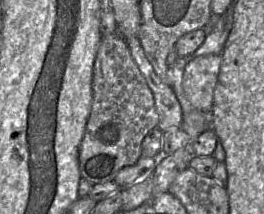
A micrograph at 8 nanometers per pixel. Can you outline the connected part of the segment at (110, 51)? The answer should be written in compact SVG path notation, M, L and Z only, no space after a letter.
M119 34L103 35L93 66L93 101L85 133L79 147L81 177L92 185L114 182L116 174L124 167L134 165L141 157L144 137L158 126L158 114L151 89L133 60L126 41Z

